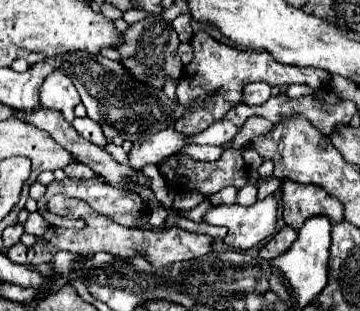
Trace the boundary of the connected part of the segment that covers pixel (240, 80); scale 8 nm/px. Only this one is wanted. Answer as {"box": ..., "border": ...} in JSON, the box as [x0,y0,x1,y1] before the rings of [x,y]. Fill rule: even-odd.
{"box":[174,31,330,135],"border":[[[198,31],[192,37],[194,47],[194,59],[190,65],[184,67],[182,77],[178,79],[176,97],[180,105],[186,109],[182,119],[176,121],[174,129],[184,135],[196,135],[204,131],[214,121],[220,121],[234,105],[242,103],[242,87],[248,83],[264,81],[268,85],[292,85],[292,83],[304,83],[314,89],[326,89],[330,85],[330,73],[316,69],[316,67],[294,67],[294,65],[280,65],[268,55],[268,51],[240,51],[234,47],[228,47],[224,43],[218,43],[212,39],[206,31]],[[198,97],[204,97],[202,103],[196,103]]]}

